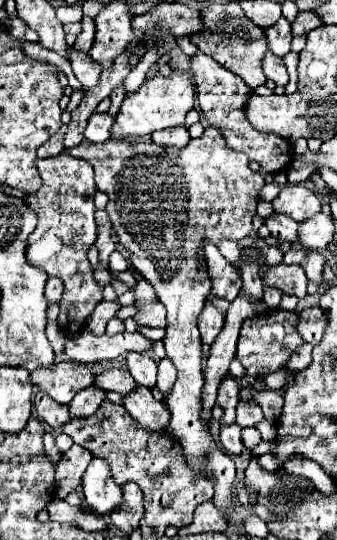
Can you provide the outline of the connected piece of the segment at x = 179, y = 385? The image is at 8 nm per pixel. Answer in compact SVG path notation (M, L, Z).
M208 125L204 135L200 139L192 139L182 151L172 151L162 145L154 143L130 143L130 141L114 141L108 139L106 143L92 143L82 141L78 147L68 151L72 157L86 159L96 173L96 187L104 191L110 201L106 205L106 211L112 219L112 227L118 235L120 245L130 253L130 261L138 273L146 277L154 285L156 295L160 297L160 303L166 307L166 355L172 359L172 363L178 369L178 379L170 391L170 397L166 399L168 409L172 413L168 433L174 435L182 449L188 465L202 473L210 471L214 475L214 503L222 513L230 513L232 507L232 485L236 477L236 467L232 459L222 453L216 443L212 441L208 425L200 419L202 411L202 343L200 343L200 331L198 331L198 315L204 309L206 297L212 289L212 281L208 275L208 267L202 263L198 265L198 249L202 241L218 243L222 239L240 241L252 233L252 217L256 215L256 205L260 199L260 189L266 185L264 177L260 173L250 171L248 163L250 159L244 153L238 153L230 149L218 129L214 125Z

